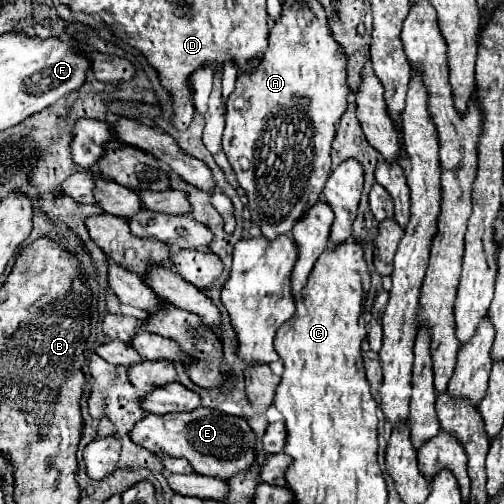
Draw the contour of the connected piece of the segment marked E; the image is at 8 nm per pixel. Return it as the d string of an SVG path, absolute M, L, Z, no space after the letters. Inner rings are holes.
M197 407L189 413L147 415L135 423L135 427L129 431L129 437L133 437L133 443L149 449L151 453L161 451L169 457L183 457L191 463L195 473L219 479L229 479L237 471L245 471L255 457L255 435L247 421L207 407Z

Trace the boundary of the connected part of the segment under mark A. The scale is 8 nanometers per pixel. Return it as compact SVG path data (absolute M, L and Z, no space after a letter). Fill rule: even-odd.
M285 3L281 19L277 19L271 27L269 47L259 67L251 73L243 73L237 77L235 91L227 101L223 151L229 159L231 169L237 175L239 187L247 195L247 209L251 213L251 221L261 227L261 235L265 239L291 235L293 229L293 241L299 251L295 267L291 271L291 291L295 299L299 299L315 261L329 247L329 227L333 223L333 211L327 203L319 201L319 195L331 173L331 141L335 137L337 123L347 109L347 97L351 95L351 89L345 81L345 65L345 51L339 43L333 41L331 31L327 27L327 19L311 13L305 3Z

